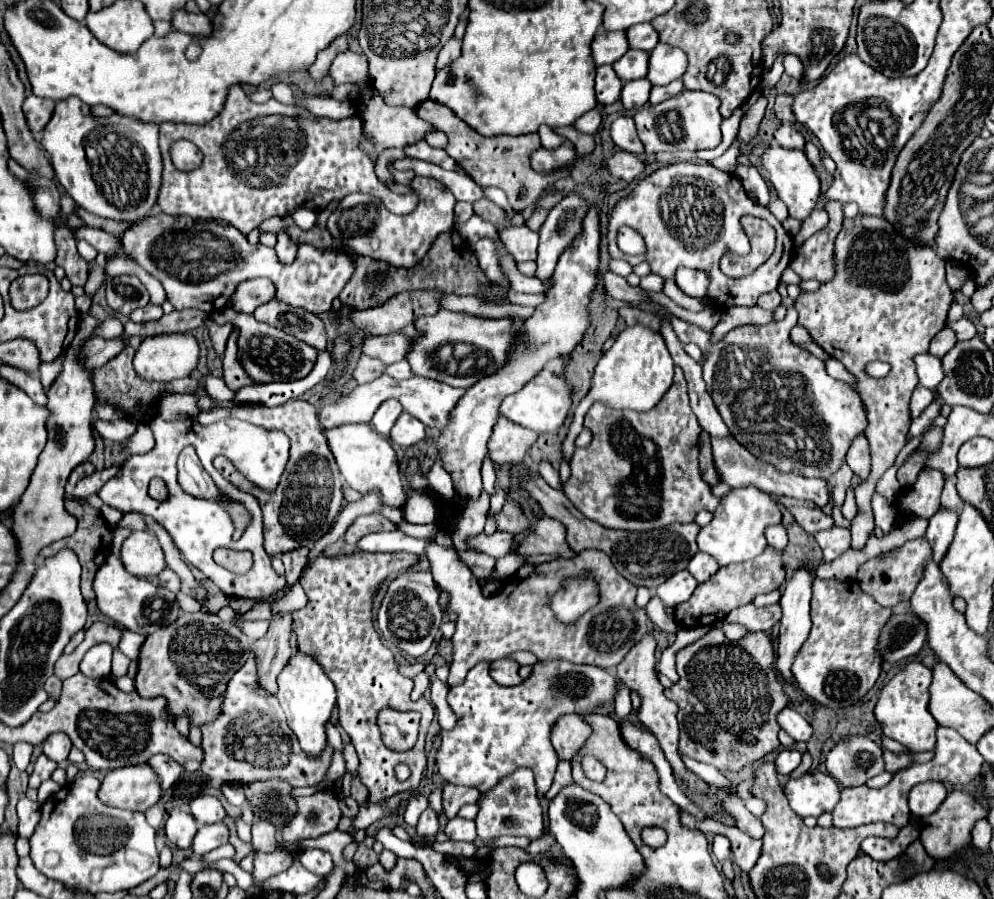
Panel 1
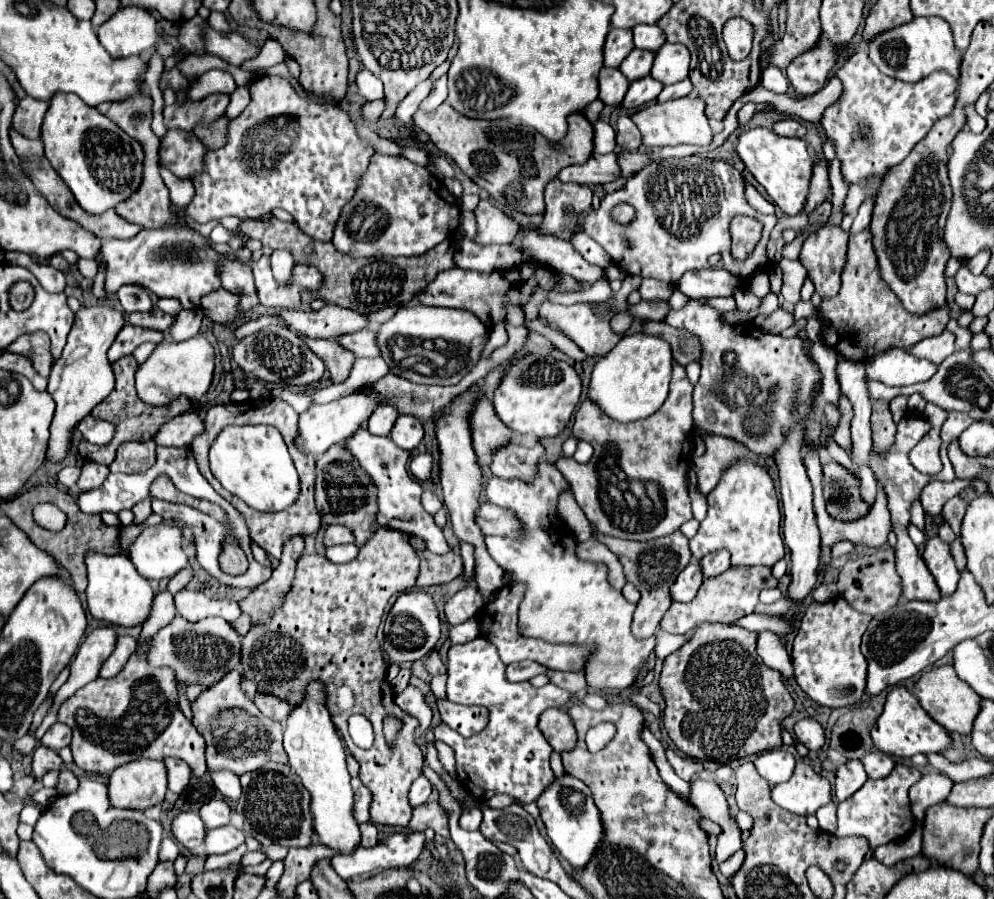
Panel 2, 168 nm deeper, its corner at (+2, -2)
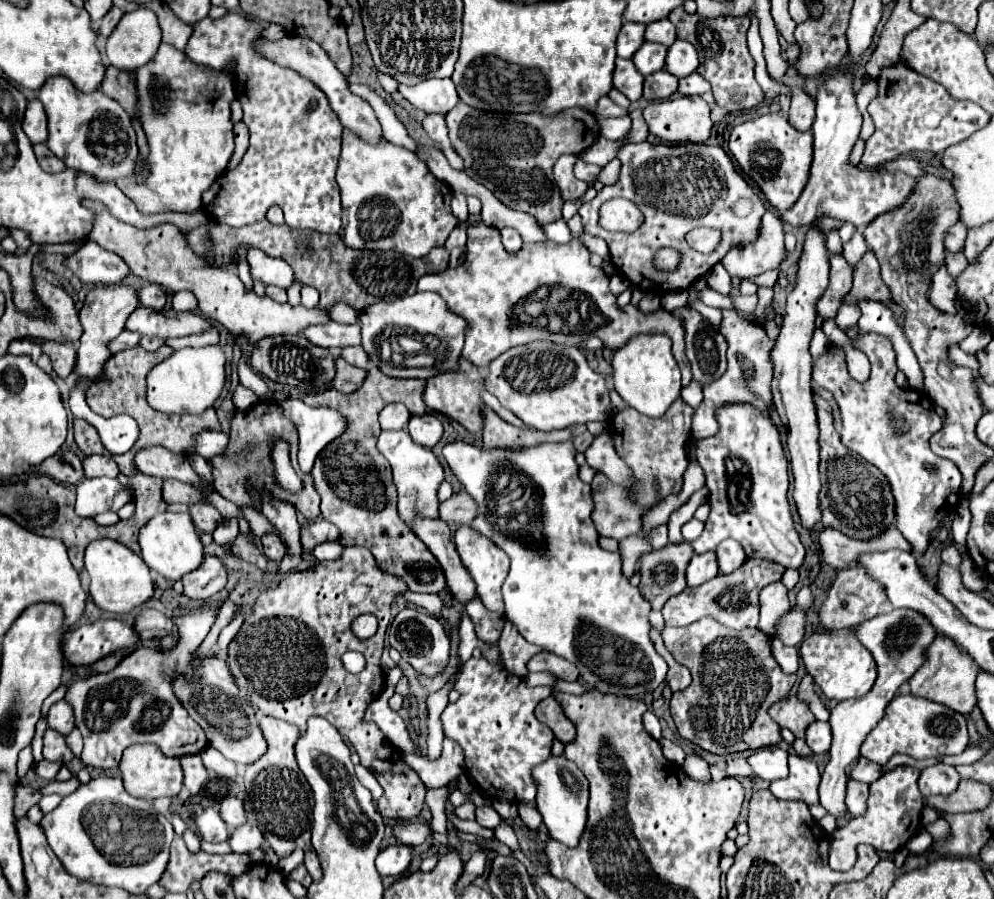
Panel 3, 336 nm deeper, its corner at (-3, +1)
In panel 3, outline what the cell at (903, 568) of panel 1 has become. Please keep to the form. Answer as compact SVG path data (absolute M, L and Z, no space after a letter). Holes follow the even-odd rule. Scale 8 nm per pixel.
M847 567L841 569L827 593L827 599L823 601L821 609L819 609L819 623L825 629L845 629L851 625L857 625L861 621L867 621L871 617L875 617L879 613L879 607L887 601L887 595L883 593L883 589L879 589L879 585L875 585L875 581L867 581L867 573L863 573L863 569L857 567Z

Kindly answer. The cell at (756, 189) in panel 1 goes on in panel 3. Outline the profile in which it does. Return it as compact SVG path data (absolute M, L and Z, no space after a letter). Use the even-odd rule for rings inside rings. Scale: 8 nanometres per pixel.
M767 211L761 217L761 229L753 243L731 247L729 253L721 259L725 271L733 277L753 279L769 269L777 269L785 259L785 233L783 223L775 211Z

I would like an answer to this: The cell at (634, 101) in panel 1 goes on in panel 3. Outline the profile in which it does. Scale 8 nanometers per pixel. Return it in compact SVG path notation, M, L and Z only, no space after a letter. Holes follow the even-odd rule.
M661 69L645 77L645 89L643 89L645 99L661 101L661 99L669 99L675 93L677 93L677 79L667 69Z

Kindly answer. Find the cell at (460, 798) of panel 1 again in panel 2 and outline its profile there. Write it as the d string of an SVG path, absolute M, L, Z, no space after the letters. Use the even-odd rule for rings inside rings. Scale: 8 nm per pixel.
M430 800L414 810L414 816L410 820L410 828L416 832L424 832L426 828L432 828L436 834L450 838L448 816L450 814L440 806L438 800Z

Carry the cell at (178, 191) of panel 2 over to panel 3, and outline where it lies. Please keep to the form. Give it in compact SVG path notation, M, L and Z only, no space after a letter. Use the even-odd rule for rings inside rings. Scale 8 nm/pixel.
M240 260L238 265L238 276L241 281L244 283L246 290L250 291L253 290L253 281L249 271L249 264L247 260Z

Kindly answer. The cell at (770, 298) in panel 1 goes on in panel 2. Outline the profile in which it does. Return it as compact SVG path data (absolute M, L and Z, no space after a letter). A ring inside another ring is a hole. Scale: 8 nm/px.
M738 288L738 292L734 292L734 300L740 310L756 310L762 304L762 300L754 296L748 288Z

